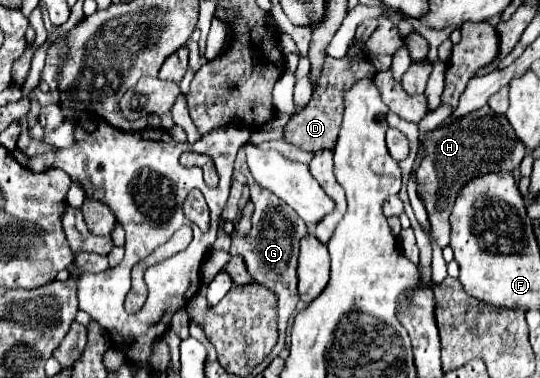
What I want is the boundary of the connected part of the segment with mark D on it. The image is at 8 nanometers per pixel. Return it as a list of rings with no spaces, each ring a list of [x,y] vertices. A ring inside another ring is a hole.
[[[345,55],[341,59],[327,59],[321,71],[321,77],[317,79],[313,97],[309,101],[309,105],[291,117],[291,121],[285,125],[285,133],[283,139],[303,151],[311,151],[317,153],[321,149],[333,149],[337,135],[339,135],[339,127],[341,127],[341,119],[343,119],[343,95],[345,91],[349,91],[359,79],[369,79],[377,73],[375,65],[367,59],[367,57],[351,57]]]

